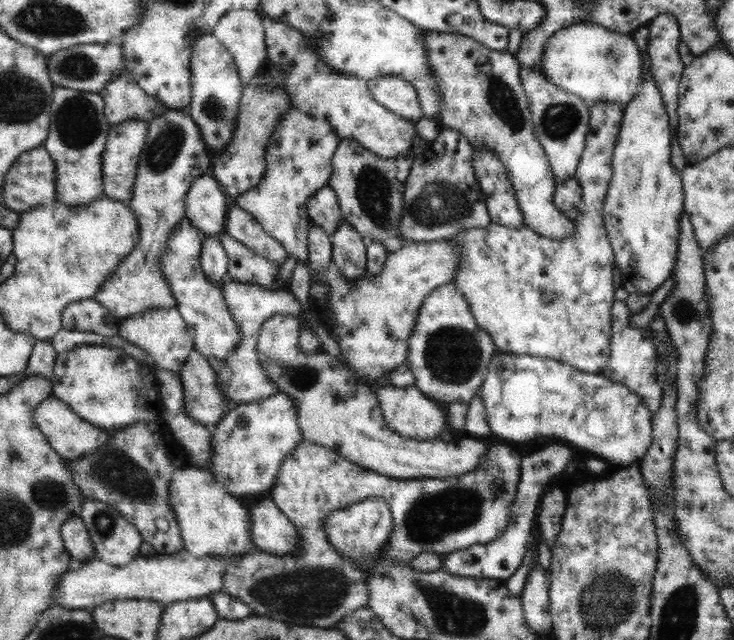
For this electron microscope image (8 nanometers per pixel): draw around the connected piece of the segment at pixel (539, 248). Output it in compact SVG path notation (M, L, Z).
M599 102L589 107L585 147L573 176L581 186L585 210L574 218L574 235L570 239L556 241L526 227L491 223L486 228L472 228L458 233L454 239L445 240L461 256L451 283L465 296L478 326L492 338L499 352L551 358L592 374L602 373L607 365L611 346L611 308L615 291L612 283L616 254L610 245L602 212L613 173L612 153L622 119L622 104Z

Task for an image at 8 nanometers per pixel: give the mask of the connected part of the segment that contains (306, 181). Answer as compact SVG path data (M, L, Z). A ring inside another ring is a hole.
M291 104L281 121L276 125L265 152L265 167L262 180L231 204L244 208L261 225L270 237L293 256L296 264L308 266L308 234L310 218L306 203L309 196L328 185L332 172L332 157L340 137L329 122L314 118Z

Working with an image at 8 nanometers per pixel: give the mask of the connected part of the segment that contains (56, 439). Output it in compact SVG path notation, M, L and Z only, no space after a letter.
M50 396L45 398L33 412L32 422L40 429L48 444L64 460L73 460L79 456L84 456L89 452L94 452L109 443L110 431L105 431L80 418L67 404L59 398Z

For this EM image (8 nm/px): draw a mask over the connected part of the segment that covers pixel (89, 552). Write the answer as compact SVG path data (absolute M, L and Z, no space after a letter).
M75 512L62 524L61 537L74 564L87 562L89 558L94 557L94 547L89 532L83 520Z

